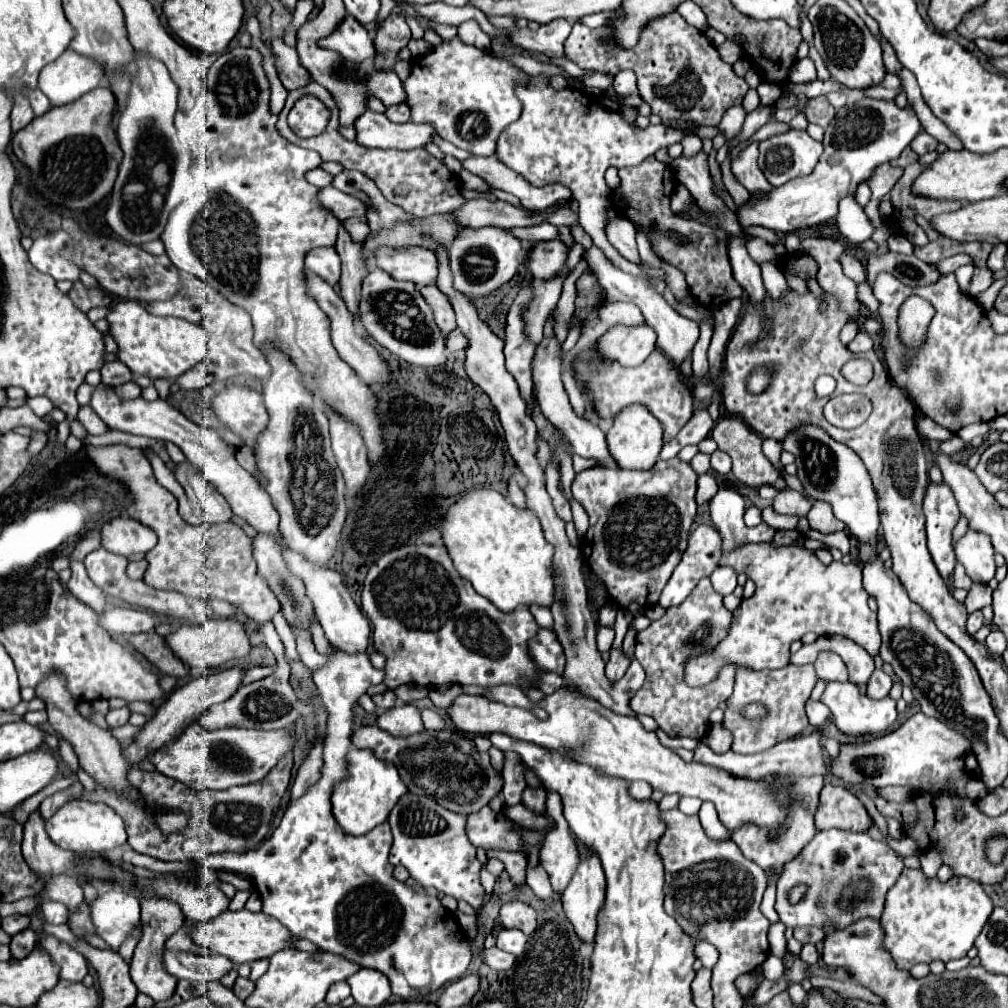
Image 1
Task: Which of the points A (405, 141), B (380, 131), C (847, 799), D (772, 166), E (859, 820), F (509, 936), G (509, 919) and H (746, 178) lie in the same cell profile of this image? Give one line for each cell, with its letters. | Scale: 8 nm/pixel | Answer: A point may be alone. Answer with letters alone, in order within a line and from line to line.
A B
C E
D
F
G
H

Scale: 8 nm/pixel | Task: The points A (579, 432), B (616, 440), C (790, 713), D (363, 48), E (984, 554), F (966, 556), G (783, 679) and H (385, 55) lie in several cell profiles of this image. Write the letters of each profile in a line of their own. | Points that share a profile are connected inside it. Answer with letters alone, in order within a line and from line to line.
A
B
C G
D
E F
H

